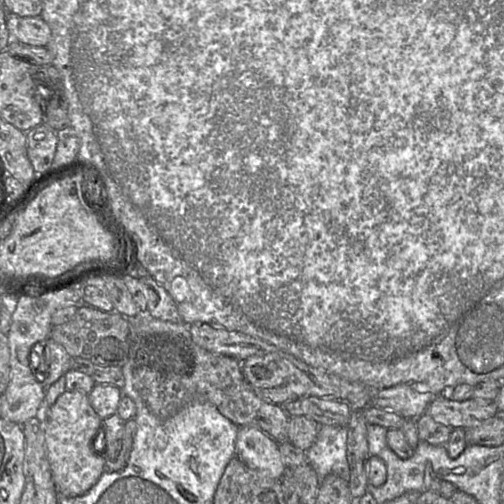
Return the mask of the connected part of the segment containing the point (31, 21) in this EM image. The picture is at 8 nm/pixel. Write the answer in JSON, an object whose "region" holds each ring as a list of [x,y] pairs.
{"region":[[[7,11],[6,27],[12,41],[46,47],[51,39],[48,24],[40,17],[20,17]]]}

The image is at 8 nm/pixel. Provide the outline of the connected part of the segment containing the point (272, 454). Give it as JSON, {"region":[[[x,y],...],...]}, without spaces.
{"region":[[[239,426],[236,456],[249,468],[280,480],[285,471],[278,442],[253,426]]]}

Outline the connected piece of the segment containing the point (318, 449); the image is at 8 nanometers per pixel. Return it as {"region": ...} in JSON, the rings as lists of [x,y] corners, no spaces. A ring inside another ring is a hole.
{"region":[[[320,425],[315,443],[305,450],[310,465],[320,480],[335,474],[349,482],[346,427]]]}

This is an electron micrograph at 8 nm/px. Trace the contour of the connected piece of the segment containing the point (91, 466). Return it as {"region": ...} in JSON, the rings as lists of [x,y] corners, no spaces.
{"region":[[[67,390],[44,412],[42,417],[47,459],[58,496],[70,498],[85,494],[98,482],[106,470],[105,458],[101,454],[105,450],[99,449],[102,436],[93,440],[96,432],[102,428],[103,420],[92,408],[88,394]]]}

